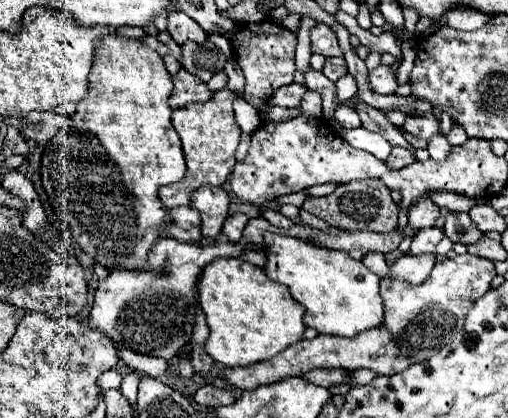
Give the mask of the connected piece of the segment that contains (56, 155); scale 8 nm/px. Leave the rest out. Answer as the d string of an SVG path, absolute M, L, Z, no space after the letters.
M106 35L102 43L96 43L88 95L78 103L72 125L56 133L42 153L42 185L54 215L70 223L76 245L106 269L146 269L148 251L164 237L164 227L172 223L172 215L160 201L158 189L184 179L186 159L180 137L170 123L170 93L172 79L156 51L140 45L136 39Z

